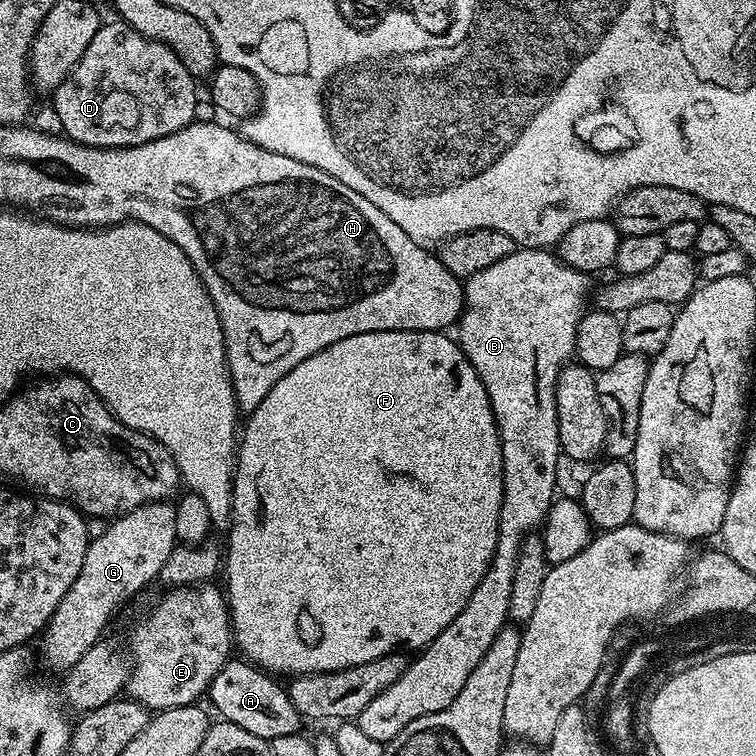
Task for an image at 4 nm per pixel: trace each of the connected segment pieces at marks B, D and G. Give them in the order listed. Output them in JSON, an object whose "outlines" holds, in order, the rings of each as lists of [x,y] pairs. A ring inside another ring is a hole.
{"outlines":[[[[517,247],[514,254],[506,254],[494,266],[486,266],[486,270],[478,270],[478,274],[467,277],[464,285],[464,312],[460,315],[458,343],[466,358],[474,366],[482,386],[486,386],[486,394],[490,398],[492,413],[496,419],[496,429],[500,431],[500,445],[504,459],[504,501],[500,507],[498,522],[498,542],[492,555],[492,564],[486,570],[482,582],[470,594],[470,602],[438,634],[431,640],[427,648],[419,653],[417,660],[413,659],[408,668],[394,682],[394,686],[386,686],[382,694],[378,694],[362,710],[358,718],[360,729],[370,738],[387,742],[402,734],[410,722],[422,718],[426,714],[434,714],[438,710],[446,710],[454,698],[466,686],[466,678],[470,678],[470,670],[482,662],[482,654],[490,650],[490,642],[498,638],[498,634],[509,623],[510,586],[514,586],[514,566],[518,562],[518,554],[525,536],[535,533],[548,518],[552,509],[552,501],[557,499],[556,467],[562,461],[560,439],[558,438],[558,410],[556,409],[556,383],[564,365],[573,359],[576,350],[576,327],[583,318],[594,292],[593,277],[586,272],[574,270],[570,265],[563,264],[555,251],[547,248]]],[[[108,22],[101,23],[100,29],[94,34],[94,38],[90,38],[90,46],[86,46],[82,58],[78,58],[78,62],[70,70],[70,74],[66,74],[66,78],[63,82],[51,93],[52,100],[50,100],[50,107],[54,110],[58,110],[58,118],[62,121],[62,126],[64,127],[63,135],[73,140],[75,144],[84,144],[87,148],[129,148],[130,146],[142,146],[146,142],[154,142],[158,138],[166,138],[166,134],[174,134],[197,119],[197,81],[186,70],[186,66],[182,66],[182,62],[178,62],[178,54],[174,54],[174,50],[170,50],[170,46],[166,46],[162,42],[151,40],[142,34],[138,34],[138,30],[134,30],[129,24],[123,22],[115,23],[116,24],[108,24]],[[168,76],[180,76],[180,84],[171,84],[171,82],[168,81]]],[[[155,500],[153,504],[143,504],[134,510],[117,516],[111,521],[112,524],[101,536],[91,537],[86,558],[82,558],[82,570],[78,570],[78,578],[70,582],[70,590],[62,594],[62,602],[54,610],[54,614],[48,620],[48,626],[42,633],[44,641],[38,648],[38,656],[44,659],[48,668],[53,668],[59,674],[64,674],[72,668],[76,662],[92,646],[98,643],[105,635],[104,627],[112,620],[112,615],[123,606],[127,600],[138,595],[148,583],[159,577],[166,558],[170,558],[170,552],[178,545],[176,531],[174,530],[175,507],[163,500]]]]}

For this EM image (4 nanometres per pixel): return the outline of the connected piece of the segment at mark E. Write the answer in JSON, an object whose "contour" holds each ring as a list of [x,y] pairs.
{"contour":[[[207,582],[195,586],[169,587],[165,596],[141,618],[140,624],[132,628],[132,652],[130,651],[131,676],[126,692],[137,700],[143,708],[153,713],[165,712],[167,708],[177,708],[199,701],[207,693],[212,679],[222,670],[222,666],[234,652],[232,617],[228,614],[225,593],[215,588],[215,583]]]}

